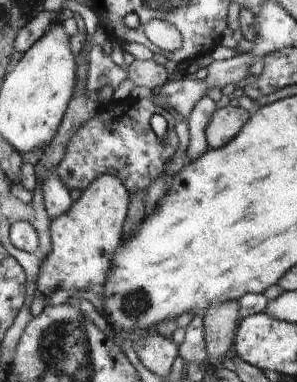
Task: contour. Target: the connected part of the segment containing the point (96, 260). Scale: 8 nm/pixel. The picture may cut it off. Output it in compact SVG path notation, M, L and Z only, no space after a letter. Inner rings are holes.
M106 174L97 178L80 198L72 202L66 213L50 220L51 250L42 260L36 281L37 294L49 298L56 290L85 290L94 284L103 284L110 272L111 257L122 244L123 223L128 211L131 194L117 175Z

